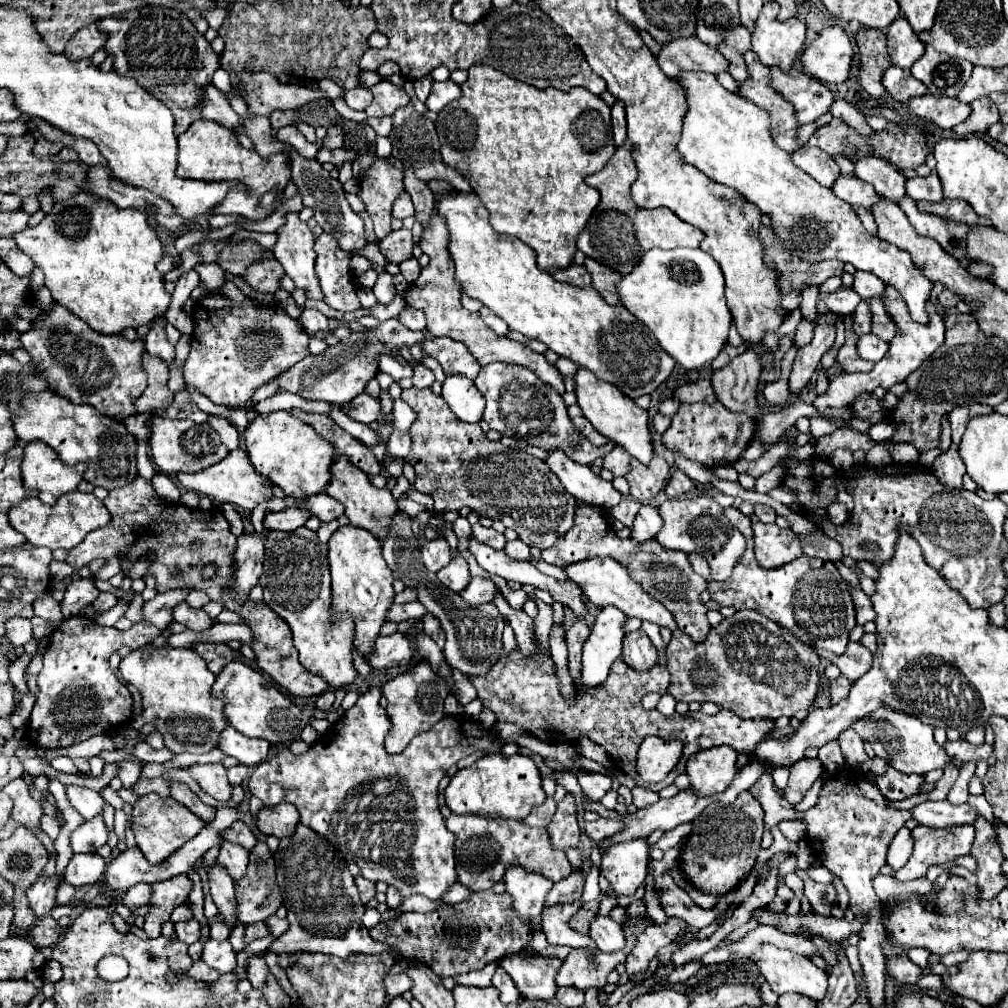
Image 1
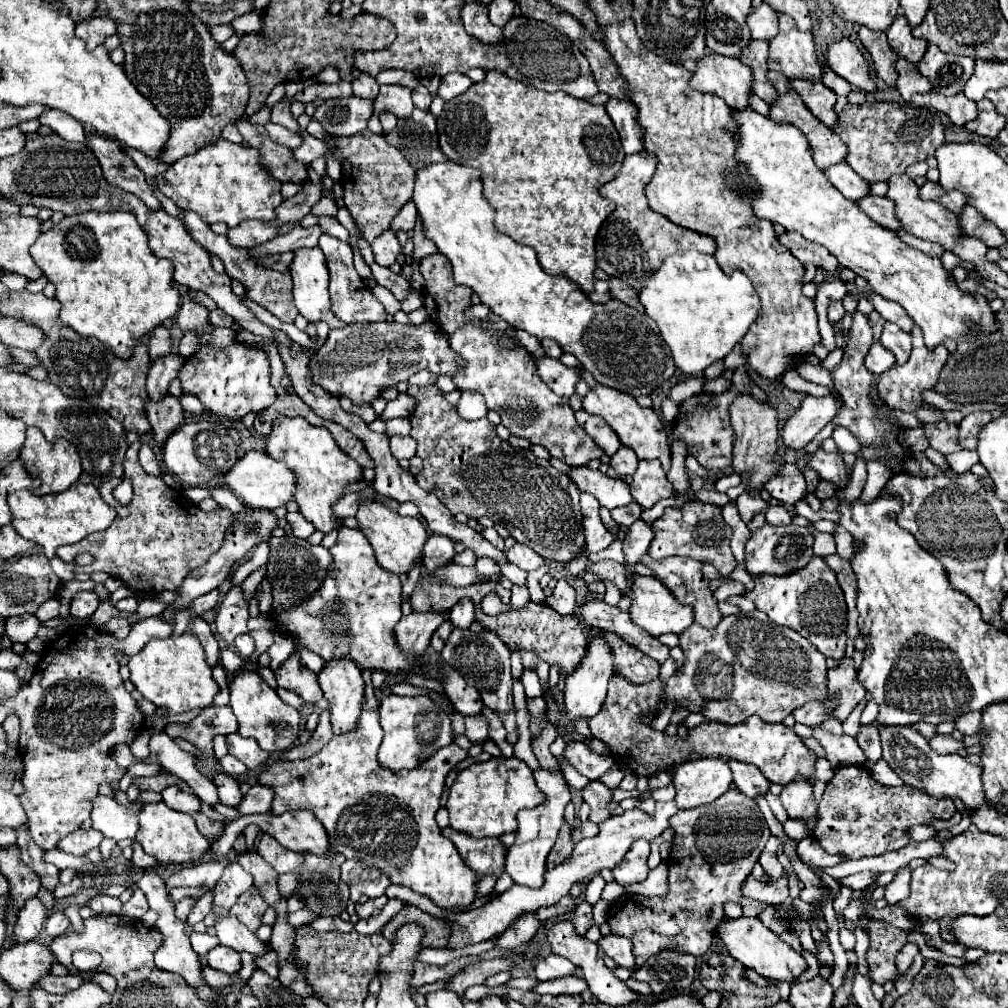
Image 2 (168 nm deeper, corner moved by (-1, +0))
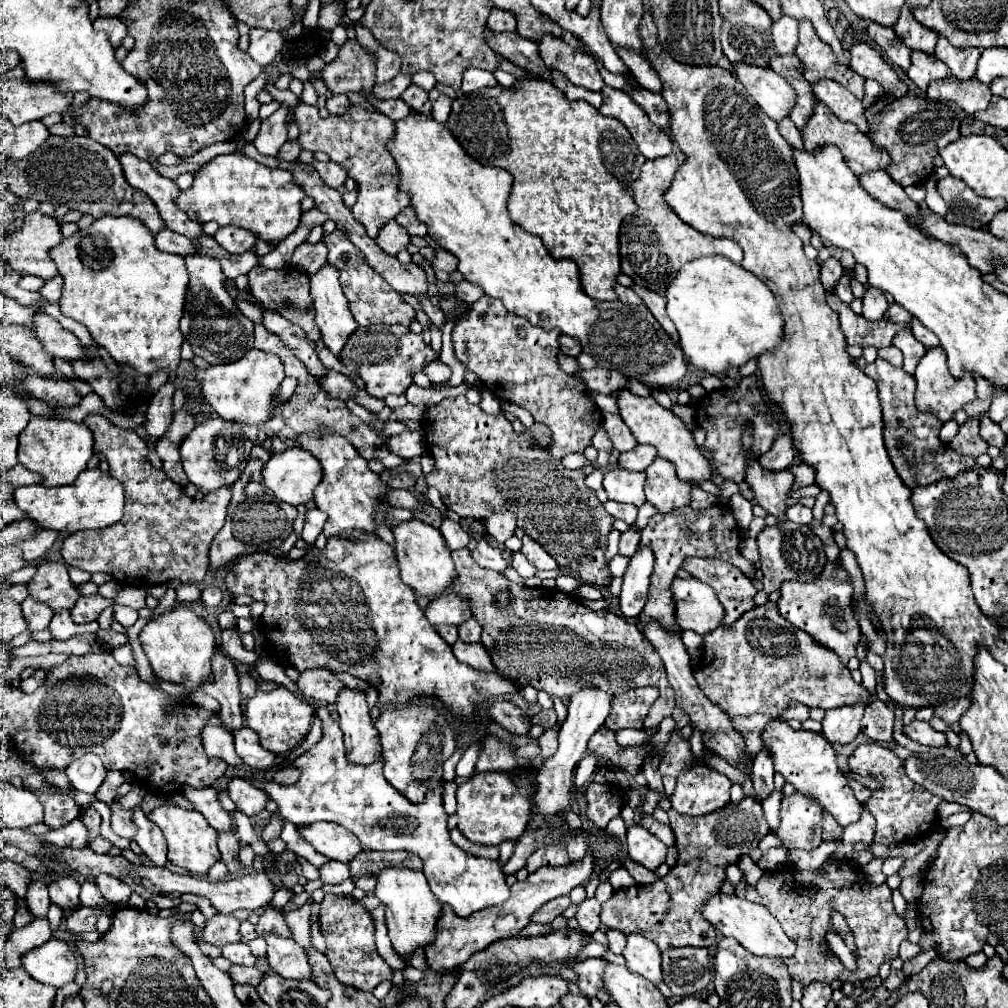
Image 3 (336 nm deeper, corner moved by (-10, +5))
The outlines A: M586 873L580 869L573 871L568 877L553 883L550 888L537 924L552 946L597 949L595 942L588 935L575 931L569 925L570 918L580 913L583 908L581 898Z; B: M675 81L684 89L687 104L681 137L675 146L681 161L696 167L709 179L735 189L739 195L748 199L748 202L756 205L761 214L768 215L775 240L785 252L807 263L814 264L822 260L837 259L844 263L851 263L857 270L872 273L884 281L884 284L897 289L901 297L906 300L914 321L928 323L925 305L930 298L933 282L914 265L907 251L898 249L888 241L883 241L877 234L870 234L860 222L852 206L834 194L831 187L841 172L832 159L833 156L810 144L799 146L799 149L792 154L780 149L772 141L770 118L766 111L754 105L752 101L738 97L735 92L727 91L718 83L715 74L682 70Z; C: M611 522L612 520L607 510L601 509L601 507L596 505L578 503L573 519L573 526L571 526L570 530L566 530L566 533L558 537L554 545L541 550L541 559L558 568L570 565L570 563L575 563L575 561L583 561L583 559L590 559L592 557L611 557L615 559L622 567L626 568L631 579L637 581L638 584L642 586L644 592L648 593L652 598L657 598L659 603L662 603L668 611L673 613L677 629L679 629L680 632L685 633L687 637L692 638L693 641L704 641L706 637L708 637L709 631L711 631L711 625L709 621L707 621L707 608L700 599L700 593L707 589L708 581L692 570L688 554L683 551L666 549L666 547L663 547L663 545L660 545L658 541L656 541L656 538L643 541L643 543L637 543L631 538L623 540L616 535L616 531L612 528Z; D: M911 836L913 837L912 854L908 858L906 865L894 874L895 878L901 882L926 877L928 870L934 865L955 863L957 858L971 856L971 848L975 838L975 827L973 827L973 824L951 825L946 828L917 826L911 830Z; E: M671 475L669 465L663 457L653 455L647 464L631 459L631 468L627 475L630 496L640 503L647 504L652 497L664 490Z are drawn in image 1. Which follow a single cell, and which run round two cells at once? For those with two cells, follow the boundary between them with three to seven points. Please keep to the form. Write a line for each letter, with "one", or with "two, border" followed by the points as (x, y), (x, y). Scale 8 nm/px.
A: two, border (580, 901), (555, 902), (545, 906)
B: two, border (791, 154), (790, 159), (795, 164), (820, 184), (830, 188)
C: one
D: one
E: one

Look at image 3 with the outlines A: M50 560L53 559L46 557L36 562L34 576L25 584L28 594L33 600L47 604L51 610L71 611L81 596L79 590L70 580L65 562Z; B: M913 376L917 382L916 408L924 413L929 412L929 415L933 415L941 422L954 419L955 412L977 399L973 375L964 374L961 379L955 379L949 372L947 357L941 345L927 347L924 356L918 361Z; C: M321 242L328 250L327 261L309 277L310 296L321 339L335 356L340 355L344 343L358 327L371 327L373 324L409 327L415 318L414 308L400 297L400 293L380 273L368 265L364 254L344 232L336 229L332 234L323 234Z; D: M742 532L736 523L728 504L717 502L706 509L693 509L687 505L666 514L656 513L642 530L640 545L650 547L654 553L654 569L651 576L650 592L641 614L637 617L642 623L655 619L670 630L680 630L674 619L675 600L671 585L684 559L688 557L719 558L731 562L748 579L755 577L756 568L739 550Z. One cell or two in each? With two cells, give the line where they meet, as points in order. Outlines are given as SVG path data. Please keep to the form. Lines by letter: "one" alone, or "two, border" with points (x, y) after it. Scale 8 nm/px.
A: one
B: one
C: two, border (326, 262), (336, 268), (349, 311), (359, 326)
D: one

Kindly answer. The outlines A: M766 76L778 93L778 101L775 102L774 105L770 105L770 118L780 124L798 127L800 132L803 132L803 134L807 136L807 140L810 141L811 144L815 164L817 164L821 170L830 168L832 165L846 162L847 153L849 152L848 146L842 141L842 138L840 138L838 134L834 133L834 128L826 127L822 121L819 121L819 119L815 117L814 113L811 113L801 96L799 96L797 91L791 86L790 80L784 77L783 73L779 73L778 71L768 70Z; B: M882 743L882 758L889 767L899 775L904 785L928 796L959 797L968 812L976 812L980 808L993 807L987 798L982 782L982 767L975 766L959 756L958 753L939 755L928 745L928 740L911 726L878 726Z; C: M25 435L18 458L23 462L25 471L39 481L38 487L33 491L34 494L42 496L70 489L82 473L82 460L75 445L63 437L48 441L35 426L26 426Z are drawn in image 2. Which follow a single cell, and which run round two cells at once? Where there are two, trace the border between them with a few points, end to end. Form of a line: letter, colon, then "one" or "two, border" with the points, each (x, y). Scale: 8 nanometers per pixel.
A: one
B: one
C: one

